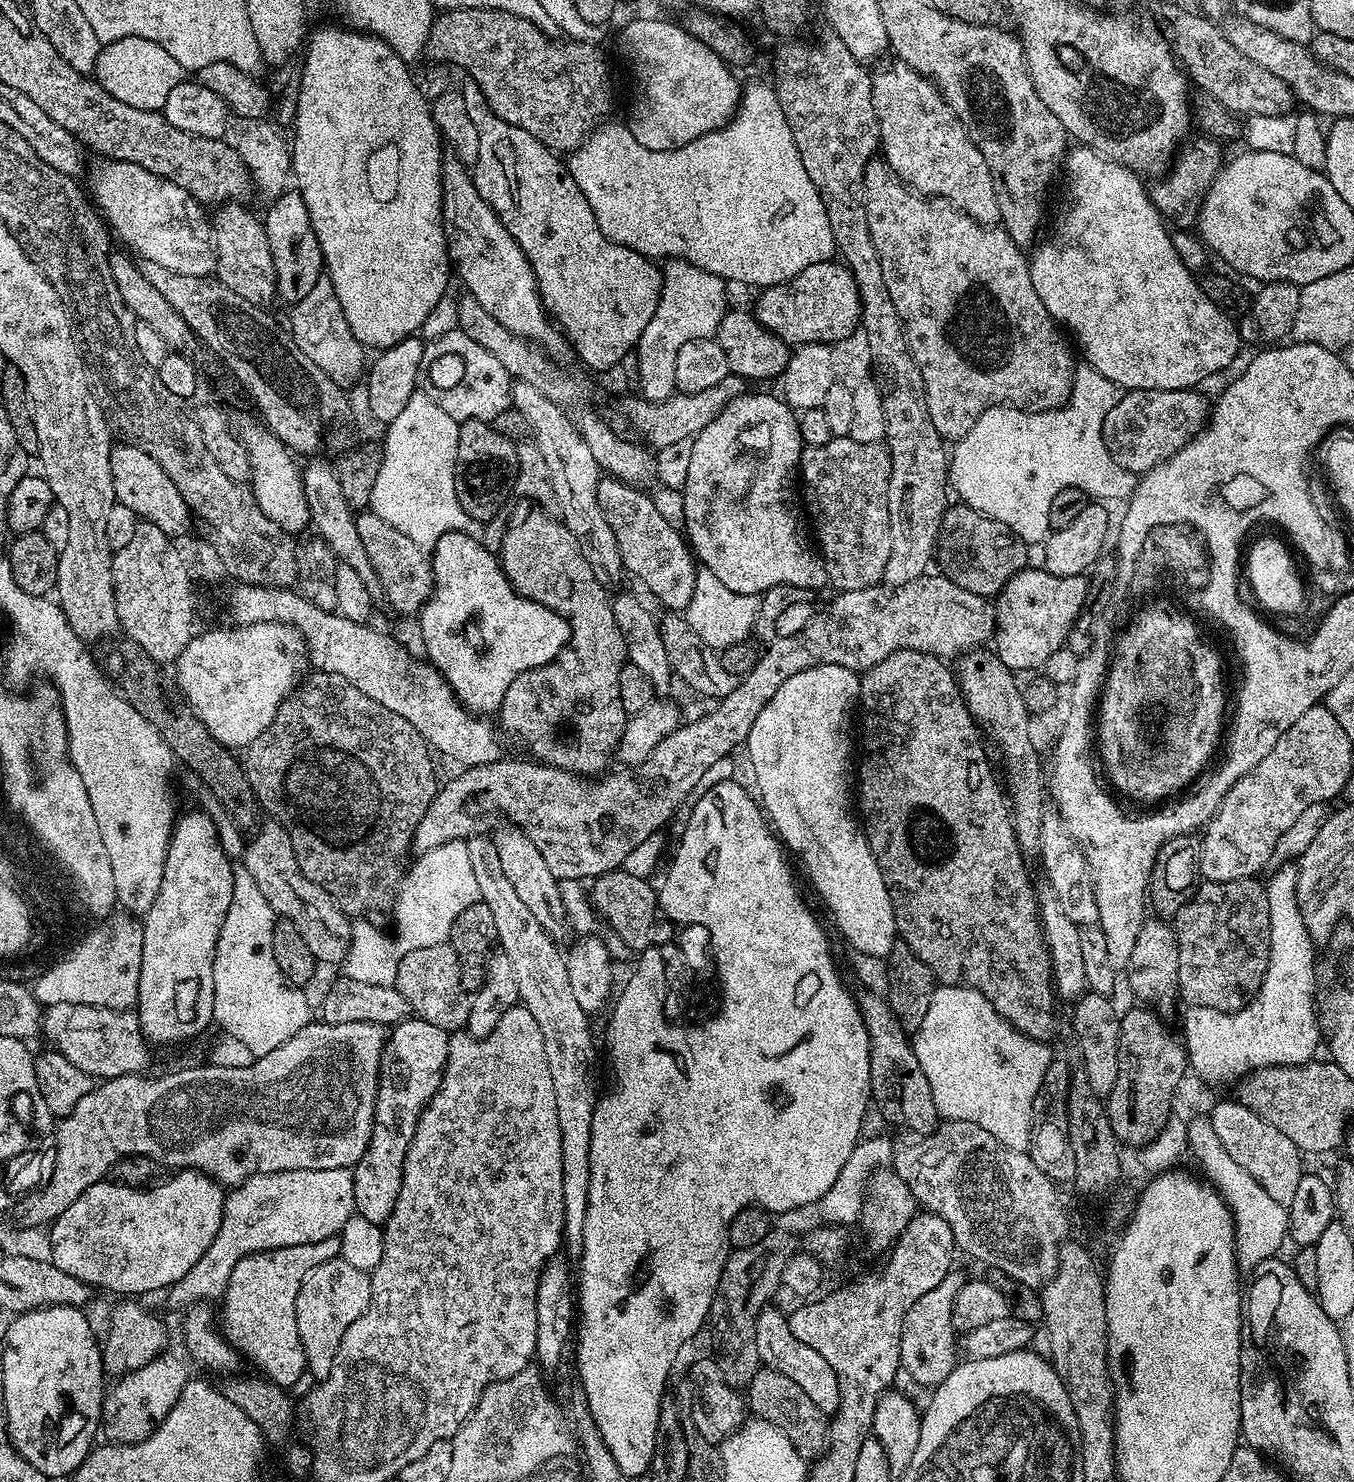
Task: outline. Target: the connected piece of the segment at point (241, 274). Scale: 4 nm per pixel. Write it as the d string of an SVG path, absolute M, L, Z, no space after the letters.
M240 202L221 204L215 209L216 217L211 217L212 243L216 249L216 271L220 283L226 285L238 298L246 298L246 302L268 306L276 296L276 275L274 274L274 262L270 254L270 242L266 238L266 230L259 215L255 216L245 205Z

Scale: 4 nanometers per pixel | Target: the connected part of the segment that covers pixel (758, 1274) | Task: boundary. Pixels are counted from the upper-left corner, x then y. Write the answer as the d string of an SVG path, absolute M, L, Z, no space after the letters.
M773 1230L758 1242L758 1246L746 1246L728 1253L728 1261L722 1270L723 1284L716 1297L716 1328L720 1335L720 1356L724 1374L731 1380L730 1386L737 1390L747 1389L754 1374L761 1368L756 1327L760 1312L769 1307L772 1295L781 1291L786 1262L797 1255L796 1240L788 1232Z

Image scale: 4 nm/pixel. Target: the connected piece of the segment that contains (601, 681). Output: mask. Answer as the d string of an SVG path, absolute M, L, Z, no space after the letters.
M532 510L529 516L514 521L500 540L498 559L515 592L557 612L572 631L572 639L561 655L541 668L518 674L518 678L510 682L510 690L506 690L498 709L499 727L520 740L533 761L585 778L599 777L609 767L607 764L613 763L614 749L620 743L626 723L622 694L618 694L618 674L622 674L626 663L626 649L618 622L614 622L609 591L597 580L590 562L584 557L581 540L567 524L547 512Z

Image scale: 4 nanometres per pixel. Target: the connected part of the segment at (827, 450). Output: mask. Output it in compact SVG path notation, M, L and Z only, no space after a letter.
M849 435L833 436L830 442L822 446L805 447L801 451L798 476L802 484L804 480L802 500L806 505L807 515L808 512L812 515L811 527L814 529L814 540L820 555L824 558L824 569L828 571L828 584L836 587L837 593L877 587L884 578L886 558L890 558L890 514L888 513L890 454L887 447L883 443L854 442Z

